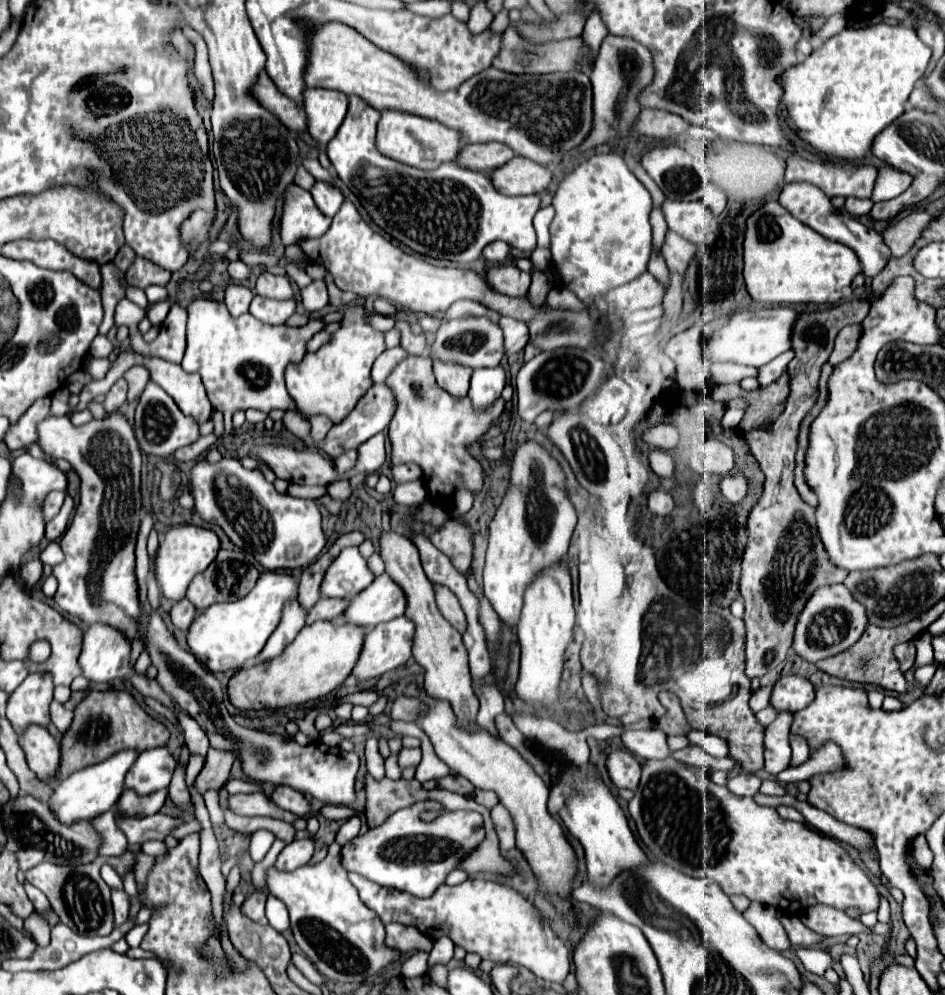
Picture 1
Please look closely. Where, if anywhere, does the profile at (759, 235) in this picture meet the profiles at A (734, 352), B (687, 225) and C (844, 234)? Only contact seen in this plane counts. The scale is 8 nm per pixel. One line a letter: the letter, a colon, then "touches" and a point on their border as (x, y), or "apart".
A: touches (775, 305)
B: apart
C: touches (821, 234)

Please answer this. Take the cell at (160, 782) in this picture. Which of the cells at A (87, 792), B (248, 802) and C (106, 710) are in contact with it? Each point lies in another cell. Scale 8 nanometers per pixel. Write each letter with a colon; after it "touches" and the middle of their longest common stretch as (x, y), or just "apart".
A: touches (130, 770)
B: apart
C: touches (154, 747)

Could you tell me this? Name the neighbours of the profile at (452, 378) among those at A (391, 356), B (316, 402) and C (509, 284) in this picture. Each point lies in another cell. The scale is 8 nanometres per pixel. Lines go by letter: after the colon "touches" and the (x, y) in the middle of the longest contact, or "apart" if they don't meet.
A: apart
B: apart
C: apart

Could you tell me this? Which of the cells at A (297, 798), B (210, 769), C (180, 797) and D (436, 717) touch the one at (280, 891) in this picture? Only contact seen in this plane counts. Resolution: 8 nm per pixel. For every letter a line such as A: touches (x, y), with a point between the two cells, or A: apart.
A: apart
B: apart
C: apart
D: apart

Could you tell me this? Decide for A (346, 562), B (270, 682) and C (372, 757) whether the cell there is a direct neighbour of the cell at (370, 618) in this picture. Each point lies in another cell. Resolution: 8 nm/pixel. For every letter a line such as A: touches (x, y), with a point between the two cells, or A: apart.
A: touches (364, 590)
B: touches (357, 624)
C: apart

